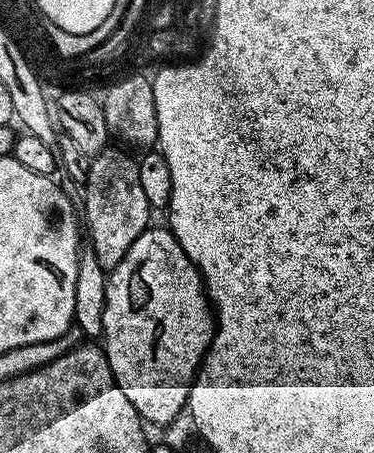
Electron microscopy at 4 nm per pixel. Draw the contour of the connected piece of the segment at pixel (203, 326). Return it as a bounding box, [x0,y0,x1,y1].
[101,226,215,425]

